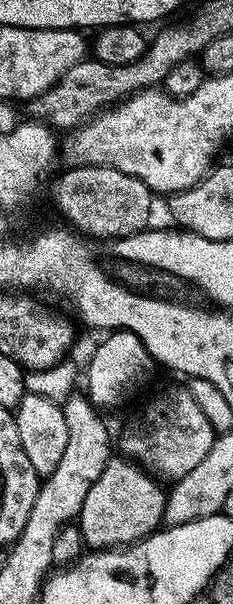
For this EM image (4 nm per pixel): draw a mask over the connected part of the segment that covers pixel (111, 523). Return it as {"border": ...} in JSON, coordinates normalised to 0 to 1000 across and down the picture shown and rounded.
{"border":[[[562,760],[468,763],[455,780],[421,786],[421,800],[386,806],[369,833],[352,833],[335,868],[365,904],[395,912],[494,909],[639,889],[691,874],[708,828],[708,805],[588,765]]]}

